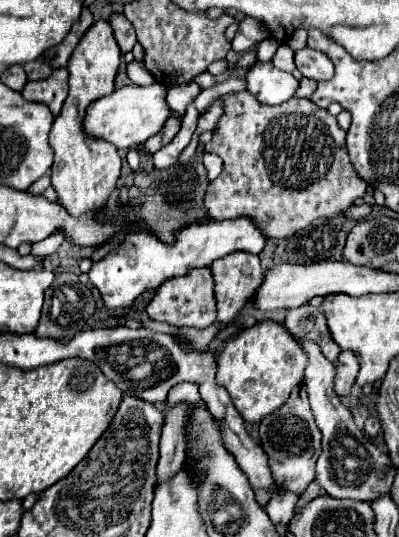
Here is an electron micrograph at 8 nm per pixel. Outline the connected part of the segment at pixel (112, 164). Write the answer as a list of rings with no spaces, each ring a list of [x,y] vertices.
[[[98,20],[84,34],[68,62],[70,92],[62,106],[62,112],[56,116],[54,126],[50,130],[50,146],[56,154],[52,164],[52,186],[58,192],[58,200],[66,206],[66,210],[72,216],[80,216],[100,206],[106,206],[114,190],[114,184],[120,176],[120,156],[116,146],[88,136],[82,128],[86,108],[98,98],[114,92],[114,76],[120,64],[120,56],[122,54],[110,24]]]

